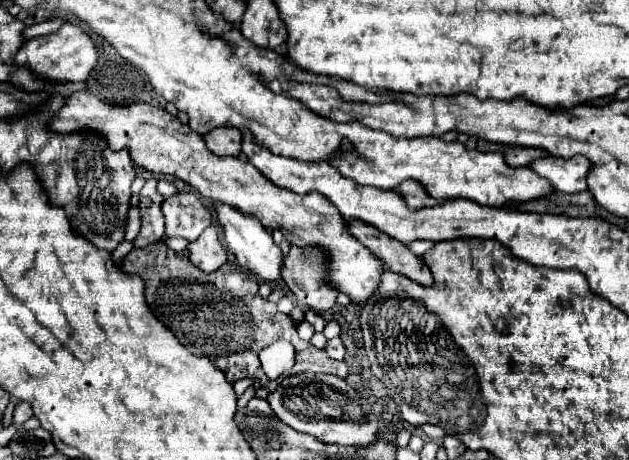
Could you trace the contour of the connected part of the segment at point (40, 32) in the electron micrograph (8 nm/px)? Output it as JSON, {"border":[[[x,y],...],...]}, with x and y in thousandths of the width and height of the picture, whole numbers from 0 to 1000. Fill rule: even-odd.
{"border":[[[99,39],[73,43],[73,48],[64,48],[64,52],[45,57],[45,61],[38,61],[38,87],[48,87],[54,78],[70,78],[70,74],[79,74],[79,70],[89,70],[95,57],[99,57]]]}

